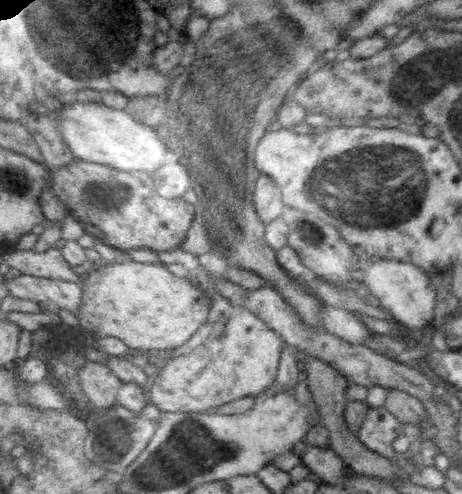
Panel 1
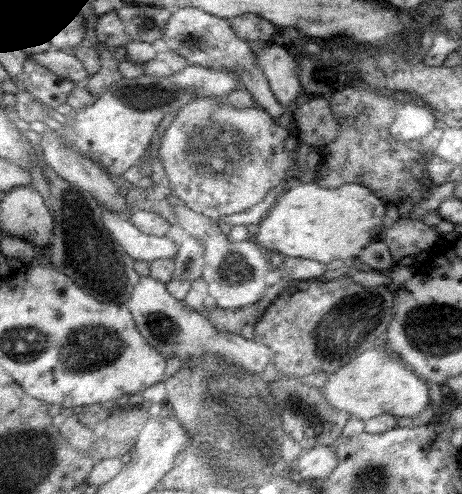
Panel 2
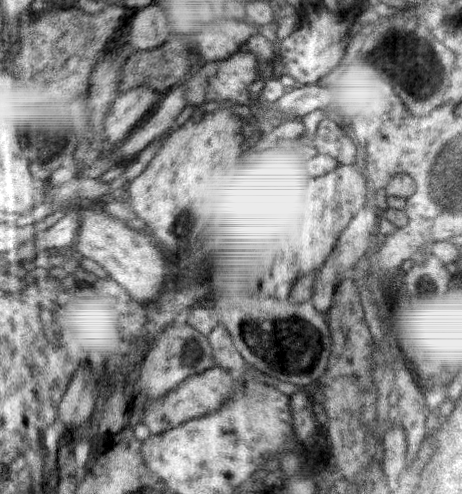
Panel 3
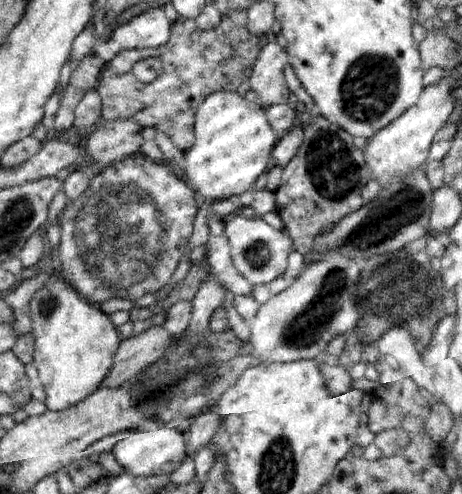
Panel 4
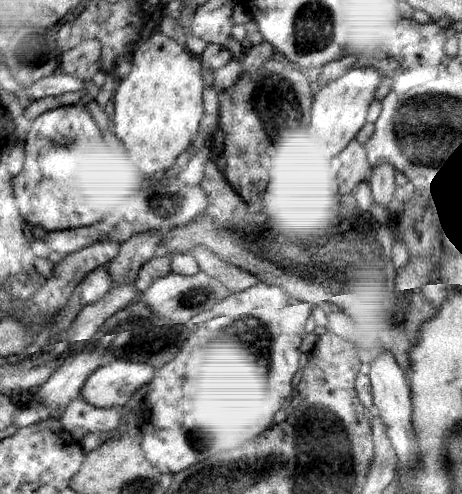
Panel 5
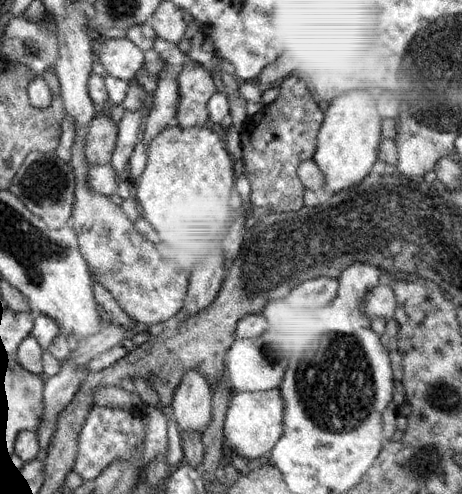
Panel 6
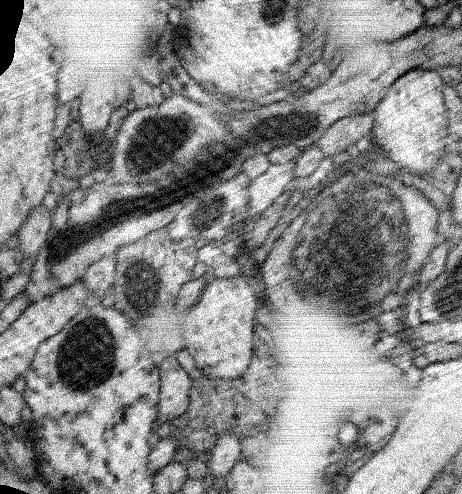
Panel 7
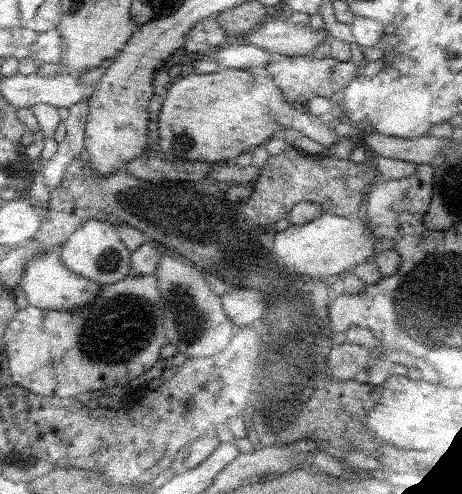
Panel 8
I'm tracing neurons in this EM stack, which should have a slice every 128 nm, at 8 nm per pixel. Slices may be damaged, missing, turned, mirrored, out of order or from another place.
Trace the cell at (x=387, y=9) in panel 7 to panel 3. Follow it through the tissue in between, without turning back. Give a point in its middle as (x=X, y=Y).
(x=204, y=391)

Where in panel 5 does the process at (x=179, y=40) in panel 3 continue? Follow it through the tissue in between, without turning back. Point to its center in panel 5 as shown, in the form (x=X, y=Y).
(x=84, y=61)

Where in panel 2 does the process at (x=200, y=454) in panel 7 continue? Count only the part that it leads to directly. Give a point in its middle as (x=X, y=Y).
(x=364, y=152)

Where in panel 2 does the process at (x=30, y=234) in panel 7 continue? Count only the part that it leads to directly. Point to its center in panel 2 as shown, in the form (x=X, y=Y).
(x=318, y=463)

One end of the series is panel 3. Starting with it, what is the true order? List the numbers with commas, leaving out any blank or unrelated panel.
3, 8, 6, 1, 5, 2, 4, 7

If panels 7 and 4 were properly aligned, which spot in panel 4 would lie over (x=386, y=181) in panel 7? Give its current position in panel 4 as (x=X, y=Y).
(x=103, y=300)

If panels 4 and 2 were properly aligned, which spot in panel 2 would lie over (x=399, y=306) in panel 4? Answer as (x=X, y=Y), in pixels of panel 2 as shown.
(x=225, y=441)

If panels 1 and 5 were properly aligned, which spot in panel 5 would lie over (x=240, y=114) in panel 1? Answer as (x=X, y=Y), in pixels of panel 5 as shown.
(x=313, y=271)

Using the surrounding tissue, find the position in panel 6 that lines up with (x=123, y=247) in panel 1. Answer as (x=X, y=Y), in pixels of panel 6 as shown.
(x=244, y=146)

